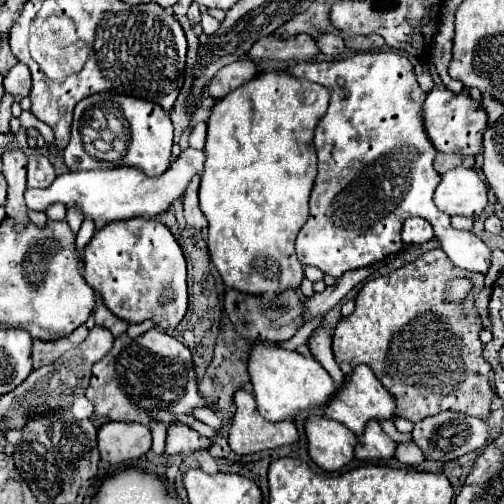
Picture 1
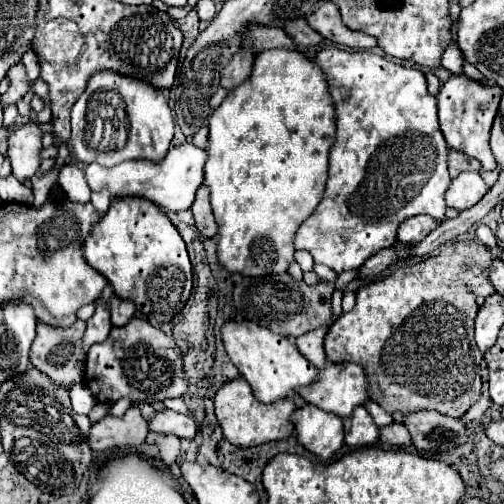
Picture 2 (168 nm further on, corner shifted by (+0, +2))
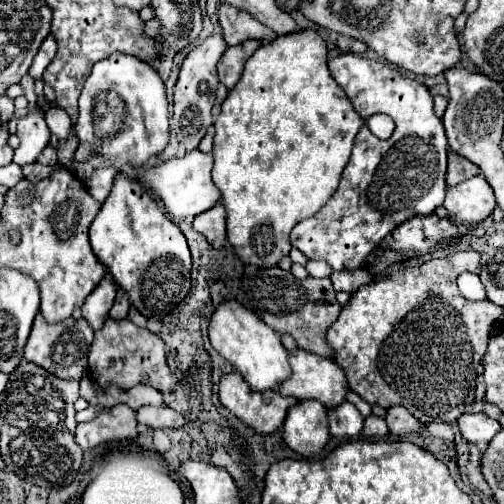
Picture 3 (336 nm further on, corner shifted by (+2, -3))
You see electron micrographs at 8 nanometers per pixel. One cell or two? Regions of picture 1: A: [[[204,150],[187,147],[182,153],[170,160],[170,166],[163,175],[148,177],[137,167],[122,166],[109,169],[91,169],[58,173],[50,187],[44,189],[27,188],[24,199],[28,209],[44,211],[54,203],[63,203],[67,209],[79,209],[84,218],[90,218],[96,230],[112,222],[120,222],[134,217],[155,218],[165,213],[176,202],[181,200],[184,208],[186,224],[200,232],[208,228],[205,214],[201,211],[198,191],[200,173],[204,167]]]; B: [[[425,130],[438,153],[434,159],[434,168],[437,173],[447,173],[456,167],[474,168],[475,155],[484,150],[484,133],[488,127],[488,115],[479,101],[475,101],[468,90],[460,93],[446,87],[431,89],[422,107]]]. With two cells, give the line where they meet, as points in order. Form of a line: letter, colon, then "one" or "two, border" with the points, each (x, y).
A: two, border (199, 174), (197, 173), (188, 182), (181, 199)
B: two, border (438, 152), (460, 153), (474, 157)

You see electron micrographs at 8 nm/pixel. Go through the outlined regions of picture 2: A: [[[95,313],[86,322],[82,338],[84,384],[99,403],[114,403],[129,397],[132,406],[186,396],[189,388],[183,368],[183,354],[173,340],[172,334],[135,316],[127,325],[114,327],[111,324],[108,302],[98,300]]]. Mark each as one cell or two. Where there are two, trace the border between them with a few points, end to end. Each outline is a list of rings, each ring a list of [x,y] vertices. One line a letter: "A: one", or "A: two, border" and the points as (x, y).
A: two, border (113, 326), (108, 336), (100, 342), (95, 342), (84, 355)

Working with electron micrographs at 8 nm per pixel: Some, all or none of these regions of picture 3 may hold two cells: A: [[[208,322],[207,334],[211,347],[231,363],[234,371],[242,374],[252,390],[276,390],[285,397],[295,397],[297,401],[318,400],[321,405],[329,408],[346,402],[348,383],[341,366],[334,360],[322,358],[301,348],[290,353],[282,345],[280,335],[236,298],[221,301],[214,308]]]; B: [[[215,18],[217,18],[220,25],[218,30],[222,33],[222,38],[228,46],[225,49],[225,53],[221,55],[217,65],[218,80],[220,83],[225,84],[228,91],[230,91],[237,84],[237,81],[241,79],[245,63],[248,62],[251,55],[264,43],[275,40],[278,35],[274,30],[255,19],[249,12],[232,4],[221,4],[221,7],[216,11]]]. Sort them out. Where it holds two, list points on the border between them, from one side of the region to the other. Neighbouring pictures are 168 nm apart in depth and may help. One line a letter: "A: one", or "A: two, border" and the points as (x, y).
A: two, border (289, 352), (288, 363), (290, 373), (277, 386), (278, 390)
B: two, border (264, 42), (259, 39), (248, 38), (228, 47)

